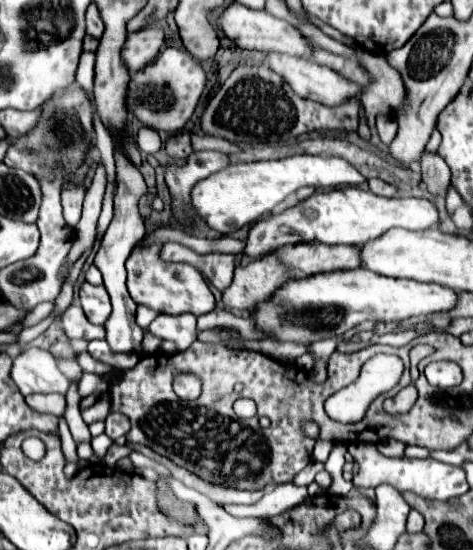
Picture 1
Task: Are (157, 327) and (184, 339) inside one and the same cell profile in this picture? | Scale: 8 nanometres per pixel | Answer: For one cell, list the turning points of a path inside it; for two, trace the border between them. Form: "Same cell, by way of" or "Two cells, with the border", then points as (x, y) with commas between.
Same cell, by way of (170, 331)

